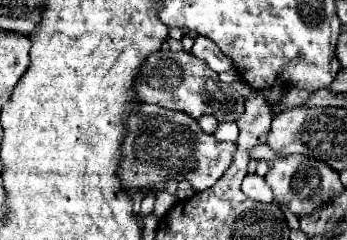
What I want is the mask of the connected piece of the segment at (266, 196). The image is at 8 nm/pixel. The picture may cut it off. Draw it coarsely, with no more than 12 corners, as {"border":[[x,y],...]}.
{"border":[[248,174],[242,192],[256,202],[274,200],[272,190],[258,174]]}

